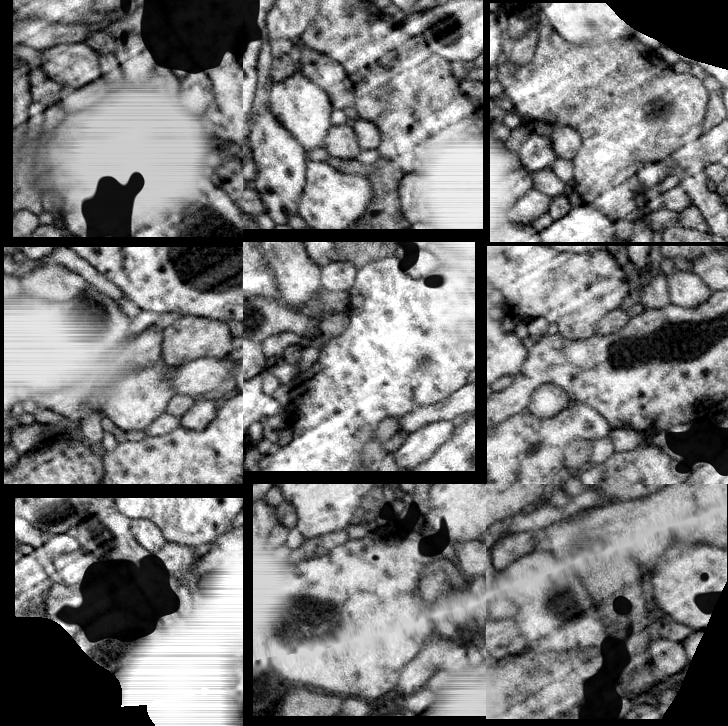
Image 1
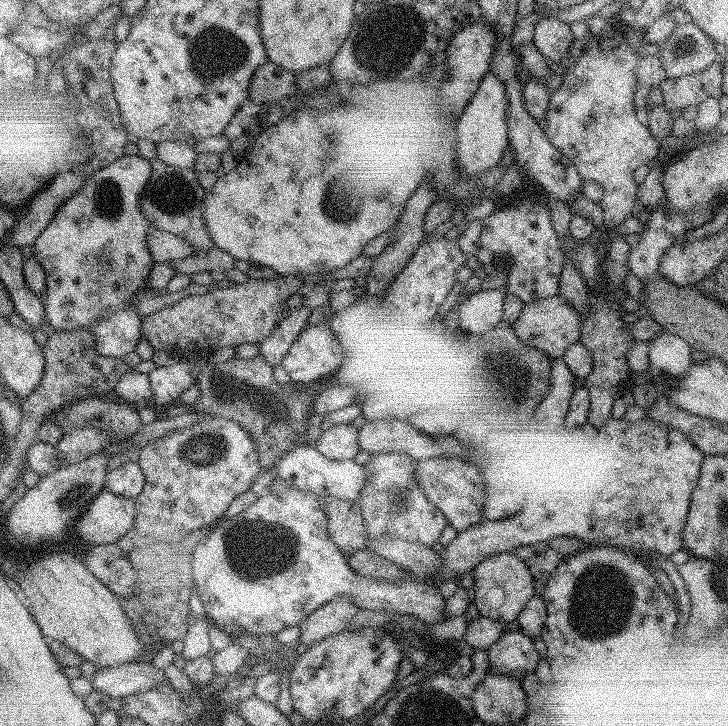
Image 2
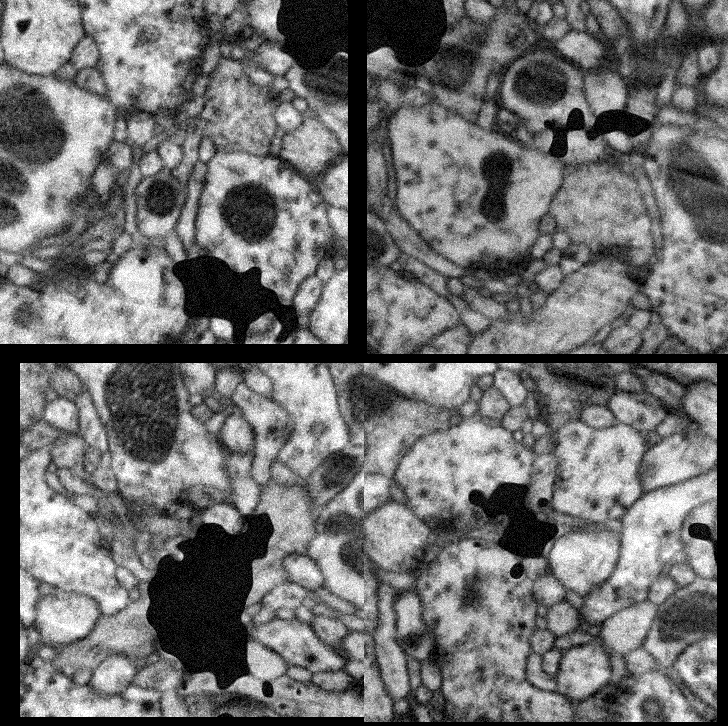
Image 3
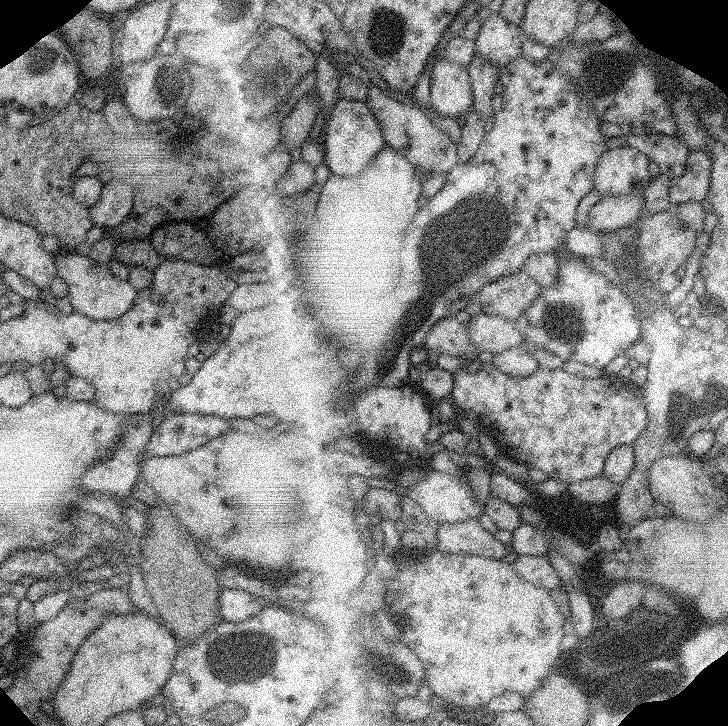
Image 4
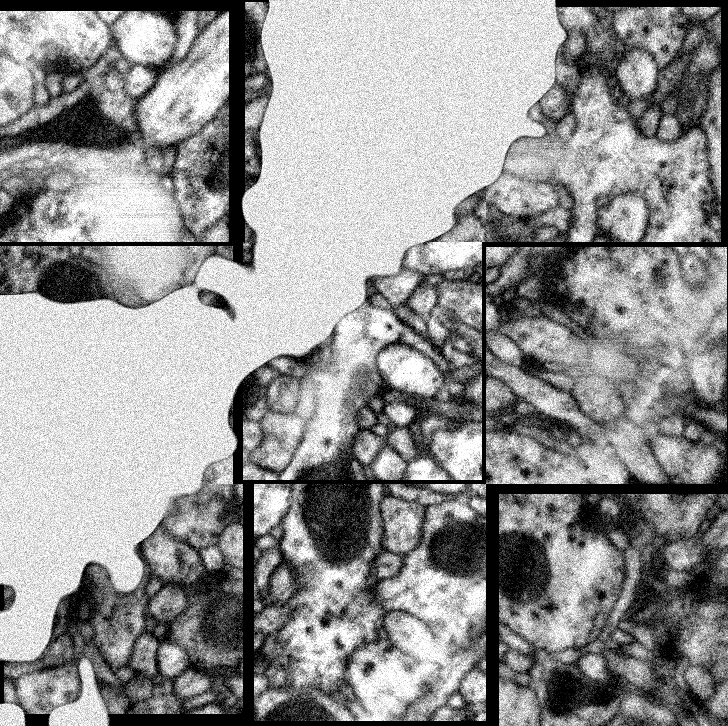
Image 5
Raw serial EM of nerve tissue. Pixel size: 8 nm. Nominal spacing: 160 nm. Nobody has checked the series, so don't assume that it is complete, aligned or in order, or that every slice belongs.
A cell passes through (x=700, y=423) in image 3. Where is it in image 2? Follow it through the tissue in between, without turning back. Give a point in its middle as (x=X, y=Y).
(x=342, y=442)

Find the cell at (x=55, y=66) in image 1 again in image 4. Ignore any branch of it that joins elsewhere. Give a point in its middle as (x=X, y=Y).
(x=552, y=18)

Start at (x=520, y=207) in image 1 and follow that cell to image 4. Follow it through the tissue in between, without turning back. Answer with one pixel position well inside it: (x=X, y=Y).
(x=143, y=254)

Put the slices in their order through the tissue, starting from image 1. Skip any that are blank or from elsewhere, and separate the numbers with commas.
1, 4, 5, 2, 3

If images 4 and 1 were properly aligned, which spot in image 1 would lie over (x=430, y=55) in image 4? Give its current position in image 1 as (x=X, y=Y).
(x=212, y=77)

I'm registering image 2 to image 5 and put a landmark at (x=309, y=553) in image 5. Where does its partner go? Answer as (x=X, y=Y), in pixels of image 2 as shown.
(x=422, y=550)

